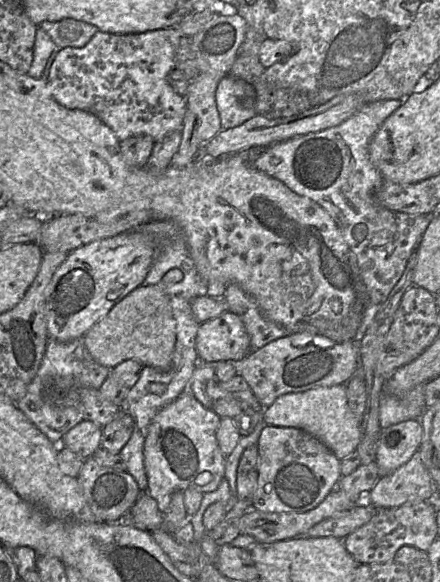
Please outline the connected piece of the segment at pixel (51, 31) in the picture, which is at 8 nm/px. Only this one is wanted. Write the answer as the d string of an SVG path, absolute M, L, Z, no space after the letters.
M72 18L60 21L44 21L38 28L42 28L50 36L56 48L59 48L57 51L67 47L84 47L99 31L92 24Z

